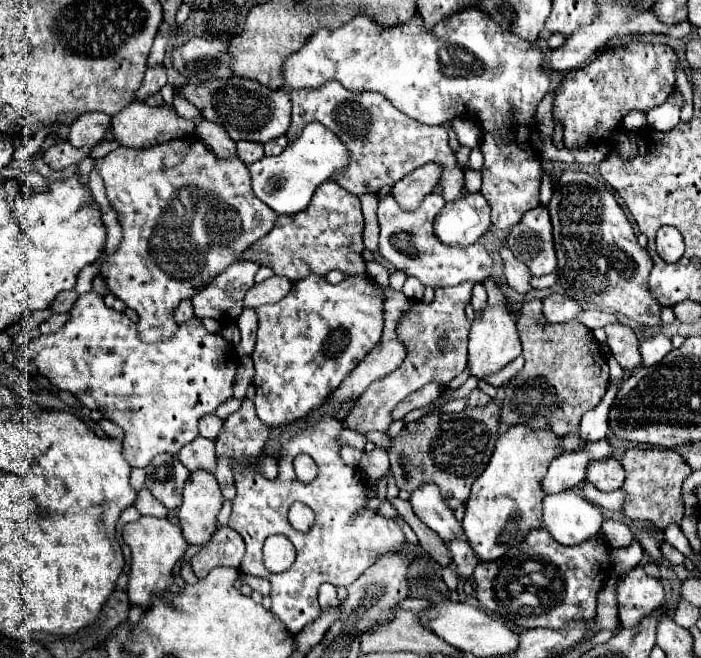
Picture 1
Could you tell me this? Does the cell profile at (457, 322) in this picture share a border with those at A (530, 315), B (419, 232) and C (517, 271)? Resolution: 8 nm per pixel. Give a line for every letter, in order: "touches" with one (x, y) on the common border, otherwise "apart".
A: apart
B: touches (455, 285)
C: apart

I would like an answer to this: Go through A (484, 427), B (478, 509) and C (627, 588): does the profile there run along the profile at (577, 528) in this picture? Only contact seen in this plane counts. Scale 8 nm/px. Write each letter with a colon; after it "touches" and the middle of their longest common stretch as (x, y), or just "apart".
A: apart
B: touches (541, 510)
C: apart

